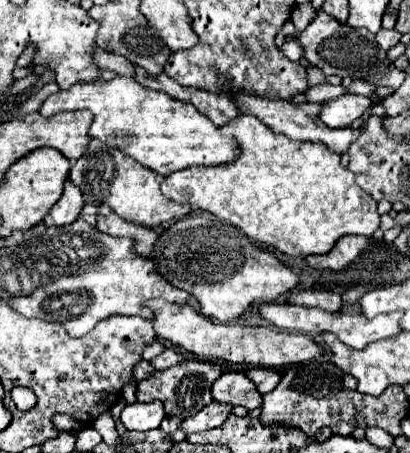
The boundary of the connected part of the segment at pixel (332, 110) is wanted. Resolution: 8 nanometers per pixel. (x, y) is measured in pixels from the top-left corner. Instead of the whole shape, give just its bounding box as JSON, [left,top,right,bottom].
[321,95,371,129]

